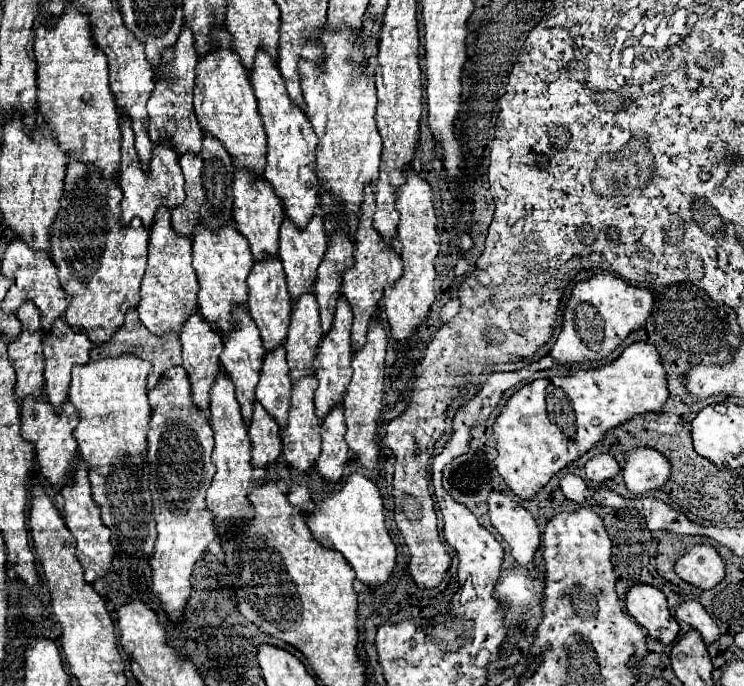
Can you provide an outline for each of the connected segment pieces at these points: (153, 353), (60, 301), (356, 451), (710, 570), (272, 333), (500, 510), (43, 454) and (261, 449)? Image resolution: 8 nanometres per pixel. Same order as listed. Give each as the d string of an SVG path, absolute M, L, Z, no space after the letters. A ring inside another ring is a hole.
M131 308L127 314L125 314L125 322L123 326L111 336L111 340L95 346L91 350L91 358L107 358L107 356L119 356L123 352L133 352L145 360L149 360L153 364L153 370L149 374L149 380L147 380L147 388L151 390L157 380L161 378L161 374L169 368L169 366L175 366L175 364L181 364L181 344L179 344L179 334L161 334L161 336L155 336L151 334L141 322L139 322L139 316L137 316L137 310Z
M19 236L7 242L5 256L1 260L1 272L13 280L13 284L7 290L5 300L1 302L1 308L5 312L15 312L25 300L31 300L41 310L41 328L43 332L49 332L53 322L63 316L67 308L67 296L63 294L63 288L59 284L59 270L55 262L51 260L49 252L43 250L31 250L27 242L23 242Z
M373 318L367 328L367 342L359 350L353 350L353 358L351 358L353 378L347 384L347 392L343 396L345 424L347 424L345 440L351 448L351 458L359 460L369 470L377 468L377 458L379 458L379 446L375 442L375 432L377 432L377 422L381 416L385 348L387 348L387 330L379 318Z
M693 544L675 562L675 572L689 584L713 588L725 576L725 564L711 544Z
M267 254L253 264L251 274L247 276L247 286L249 286L247 308L249 308L251 318L255 320L257 328L261 330L265 350L273 350L275 346L283 344L285 336L287 336L289 314L291 314L291 296L289 296L285 280L287 278L283 274L283 264L279 262L279 258L277 256L267 256Z
M491 492L487 504L491 524L511 546L517 564L529 564L539 548L539 528L533 516L505 492Z
M45 394L41 398L27 396L21 404L21 436L35 444L35 454L37 454L39 468L45 474L45 478L49 478L49 482L57 490L59 490L59 486L63 486L67 482L69 468L73 468L71 462L77 456L77 442L73 438L73 430L75 430L77 422L79 422L77 420L77 410L69 400L63 402L61 412L57 412L49 404Z
M257 400L253 402L253 418L249 420L249 438L253 466L269 466L279 458L283 450L279 424Z

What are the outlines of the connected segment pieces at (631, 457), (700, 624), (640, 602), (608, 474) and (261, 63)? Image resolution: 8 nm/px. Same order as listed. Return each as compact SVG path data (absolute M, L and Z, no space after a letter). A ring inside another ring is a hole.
M635 446L625 454L625 466L621 476L627 488L635 494L645 494L653 488L661 488L671 474L671 466L663 454L651 450L651 446Z
M687 598L685 602L679 602L675 606L675 618L683 620L691 628L695 628L703 636L703 640L707 644L715 642L715 638L719 636L717 624L711 620L711 616L705 612L705 608L697 600L689 600Z
M633 584L625 596L625 608L651 638L657 638L663 644L671 644L675 640L679 624L667 606L665 594L655 586Z
M597 454L593 458L589 458L589 462L585 464L585 474L589 480L593 482L603 482L613 478L619 472L619 464L613 456L609 454Z
M259 48L255 54L255 64L251 68L251 84L259 100L259 114L263 118L267 134L267 166L263 176L273 186L275 194L283 200L285 214L297 226L307 226L309 218L315 214L315 206L319 204L319 180L315 174L317 134L313 132L313 126L309 124L305 112L289 98L275 58L271 58L263 48Z

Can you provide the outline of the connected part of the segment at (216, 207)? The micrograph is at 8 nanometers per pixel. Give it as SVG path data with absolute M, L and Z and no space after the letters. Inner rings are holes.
M205 132L203 136L203 150L199 154L183 154L181 160L181 170L185 176L185 202L177 208L171 210L171 224L179 234L191 236L193 226L197 222L203 222L205 226L219 228L227 218L231 218L231 206L233 206L233 196L231 196L231 172L233 172L233 162L231 156L227 154L225 146L211 134Z

